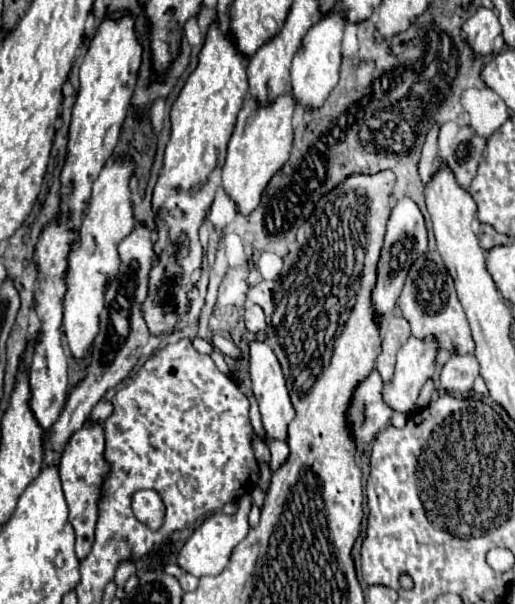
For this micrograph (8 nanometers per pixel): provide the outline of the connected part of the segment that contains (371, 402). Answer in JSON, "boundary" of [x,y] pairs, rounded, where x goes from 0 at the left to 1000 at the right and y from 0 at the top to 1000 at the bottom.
{"boundary":[[[724,611],[685,647],[670,690],[693,737],[720,733],[763,687],[763,680],[744,667],[740,637],[744,627],[736,614]]]}

